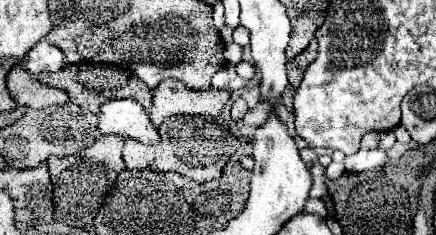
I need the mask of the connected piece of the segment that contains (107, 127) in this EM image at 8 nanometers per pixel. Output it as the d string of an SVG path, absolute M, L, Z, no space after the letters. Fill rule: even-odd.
M113 99L101 105L97 121L89 125L93 133L111 133L123 141L137 139L143 145L157 145L159 133L153 127L145 109L133 99Z

